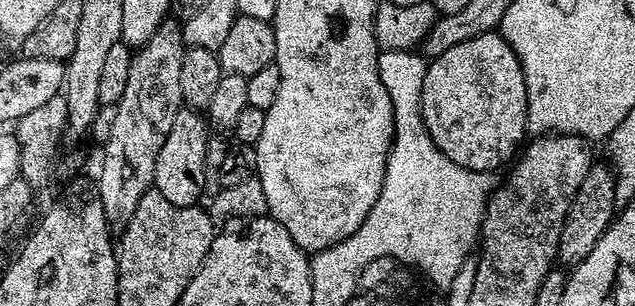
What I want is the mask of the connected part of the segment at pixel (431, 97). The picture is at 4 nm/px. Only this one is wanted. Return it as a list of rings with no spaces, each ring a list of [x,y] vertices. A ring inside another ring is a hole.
[[[493,31],[460,42],[431,59],[424,74],[422,112],[432,142],[456,166],[493,173],[501,164],[509,165],[523,143],[522,135],[528,132],[526,83],[512,46]]]

